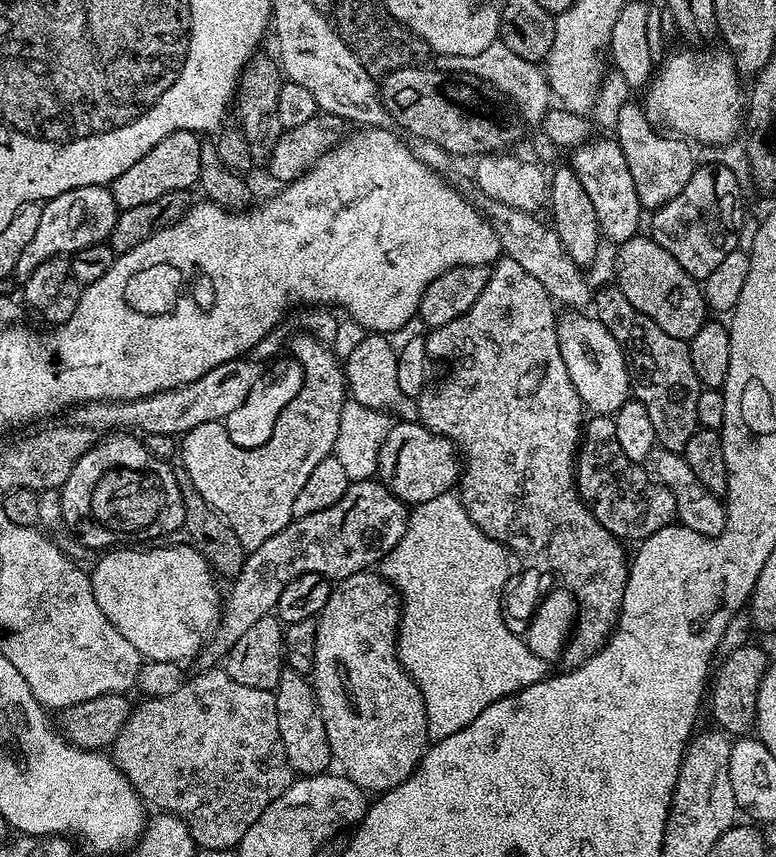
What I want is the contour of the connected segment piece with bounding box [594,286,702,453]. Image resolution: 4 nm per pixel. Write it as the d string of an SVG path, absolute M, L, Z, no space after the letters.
M618 286L604 288L594 296L594 315L596 319L614 334L614 338L631 357L630 372L634 377L634 396L646 406L646 414L650 414L650 422L654 422L654 434L657 445L671 452L683 453L686 442L696 433L696 411L698 410L698 394L702 385L694 370L694 362L690 358L687 343L671 337L662 330L657 322L640 313L630 304Z

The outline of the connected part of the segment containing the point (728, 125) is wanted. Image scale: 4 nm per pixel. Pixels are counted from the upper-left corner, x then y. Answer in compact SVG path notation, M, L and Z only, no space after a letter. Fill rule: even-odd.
M731 51L724 52L676 52L667 57L659 65L658 71L647 85L648 97L642 100L642 105L649 119L656 126L665 124L673 133L700 144L718 144L724 146L733 139L731 137L739 130L746 116L746 92L740 89L741 73L736 67Z

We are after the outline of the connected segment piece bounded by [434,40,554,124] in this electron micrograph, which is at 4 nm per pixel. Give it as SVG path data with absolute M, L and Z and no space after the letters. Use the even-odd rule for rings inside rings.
M497 40L491 43L479 54L438 54L435 59L434 66L440 72L462 72L464 75L478 77L479 80L494 85L511 100L521 120L526 124L531 124L531 122L541 123L551 109L554 97L552 88L549 86L548 77L543 69L535 61L518 56L514 53L514 50L506 46L504 41Z

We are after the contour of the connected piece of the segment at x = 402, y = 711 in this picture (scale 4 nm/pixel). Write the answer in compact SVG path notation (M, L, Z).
M369 570L350 574L350 578L335 581L330 598L326 606L315 619L318 626L318 646L314 650L314 666L310 673L313 688L316 689L316 701L322 714L322 722L326 726L326 738L330 738L330 750L337 765L341 764L343 775L352 780L365 793L379 794L389 792L394 786L398 786L411 774L420 761L424 759L425 752L430 747L428 735L428 719L426 718L426 702L422 698L422 690L418 688L396 653L396 634L400 631L400 593L392 585L391 580L384 579L379 571Z

